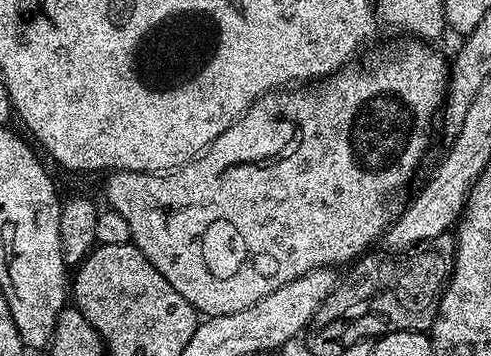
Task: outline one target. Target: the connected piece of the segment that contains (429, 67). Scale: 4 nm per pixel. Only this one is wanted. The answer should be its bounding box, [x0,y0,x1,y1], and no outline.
[105,39,450,317]

